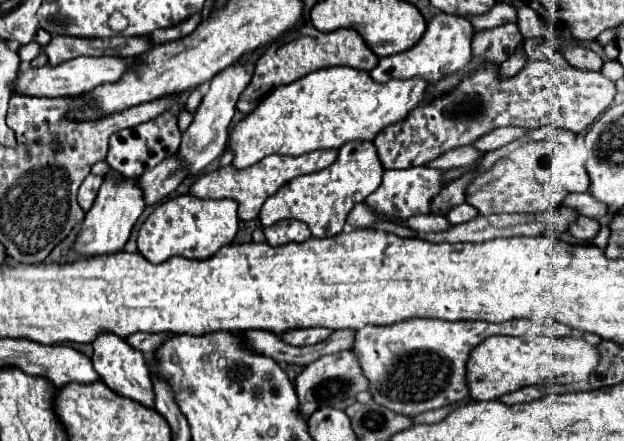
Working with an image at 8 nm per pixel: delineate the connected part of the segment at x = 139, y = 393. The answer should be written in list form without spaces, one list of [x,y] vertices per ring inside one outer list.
[[[104,333],[98,335],[98,339],[92,343],[94,347],[94,355],[92,355],[92,365],[94,371],[100,375],[100,381],[106,383],[108,389],[112,389],[114,393],[132,399],[144,407],[154,409],[154,389],[152,389],[152,379],[150,379],[150,371],[146,365],[146,359],[140,351],[132,349],[122,337],[112,335],[112,333]]]

